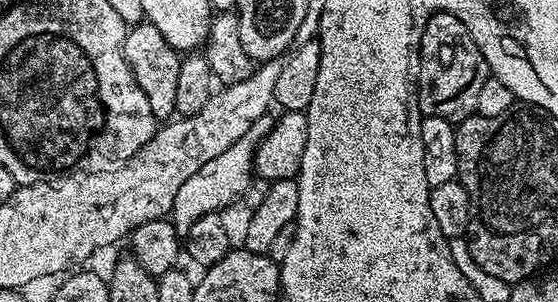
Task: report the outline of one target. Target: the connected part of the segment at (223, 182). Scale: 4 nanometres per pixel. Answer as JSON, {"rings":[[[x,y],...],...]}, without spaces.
{"rings":[[[266,113],[259,117],[258,121],[252,123],[238,141],[235,141],[231,148],[224,153],[219,153],[212,161],[207,161],[199,169],[198,173],[189,177],[187,181],[179,187],[172,203],[170,211],[171,222],[175,227],[178,236],[184,237],[190,231],[190,226],[199,221],[199,217],[216,214],[224,207],[228,206],[233,199],[238,198],[244,189],[249,186],[253,170],[253,157],[258,145],[270,132],[275,122],[272,114]]]}

